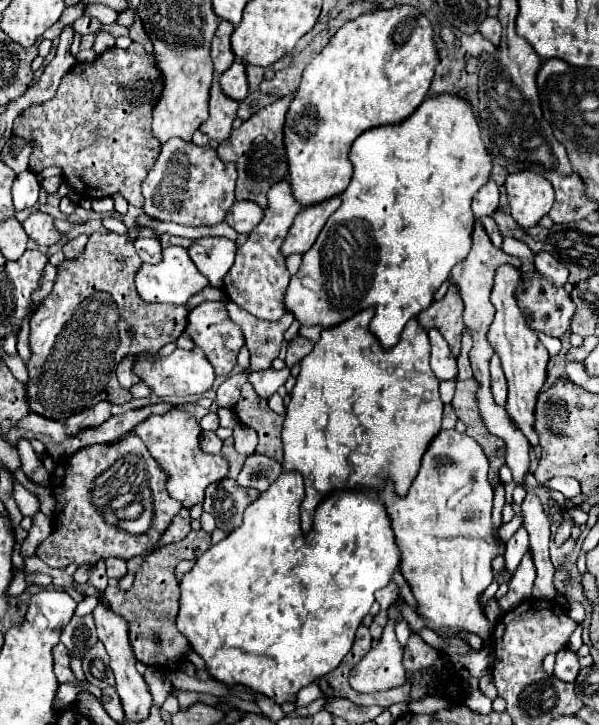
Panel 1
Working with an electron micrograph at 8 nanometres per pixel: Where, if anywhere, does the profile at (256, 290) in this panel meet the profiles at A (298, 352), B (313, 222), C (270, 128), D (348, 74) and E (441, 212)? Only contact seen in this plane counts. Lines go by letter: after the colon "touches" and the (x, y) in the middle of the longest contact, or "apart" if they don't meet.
A: apart
B: touches (288, 232)
C: touches (270, 188)
D: touches (293, 193)
E: touches (285, 294)

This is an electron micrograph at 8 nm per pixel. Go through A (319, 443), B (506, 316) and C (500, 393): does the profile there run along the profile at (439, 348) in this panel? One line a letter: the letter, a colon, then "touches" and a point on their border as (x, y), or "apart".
A: touches (430, 356)
B: apart
C: apart

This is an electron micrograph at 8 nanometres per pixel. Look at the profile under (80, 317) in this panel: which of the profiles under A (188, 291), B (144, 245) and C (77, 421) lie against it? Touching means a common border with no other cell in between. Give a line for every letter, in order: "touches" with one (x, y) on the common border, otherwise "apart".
A: touches (161, 302)
B: touches (137, 253)
C: touches (89, 406)

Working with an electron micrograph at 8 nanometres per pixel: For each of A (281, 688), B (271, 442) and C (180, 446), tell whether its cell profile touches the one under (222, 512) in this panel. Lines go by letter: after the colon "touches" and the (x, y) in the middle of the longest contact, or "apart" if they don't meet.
A: touches (242, 515)
B: apart
C: touches (209, 485)

